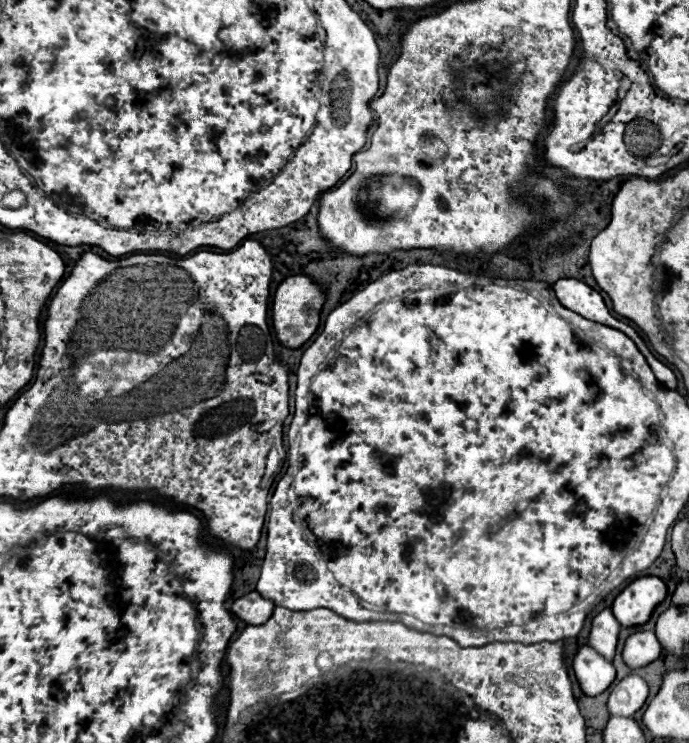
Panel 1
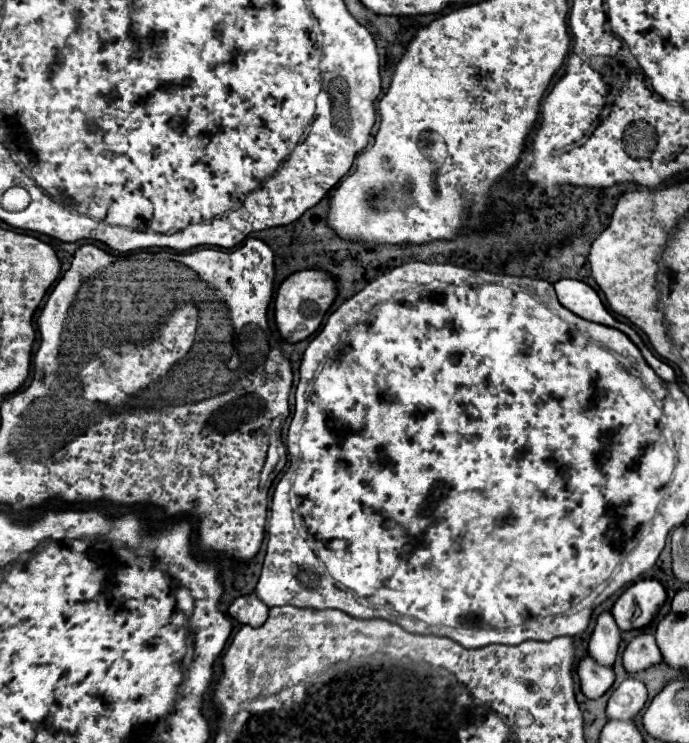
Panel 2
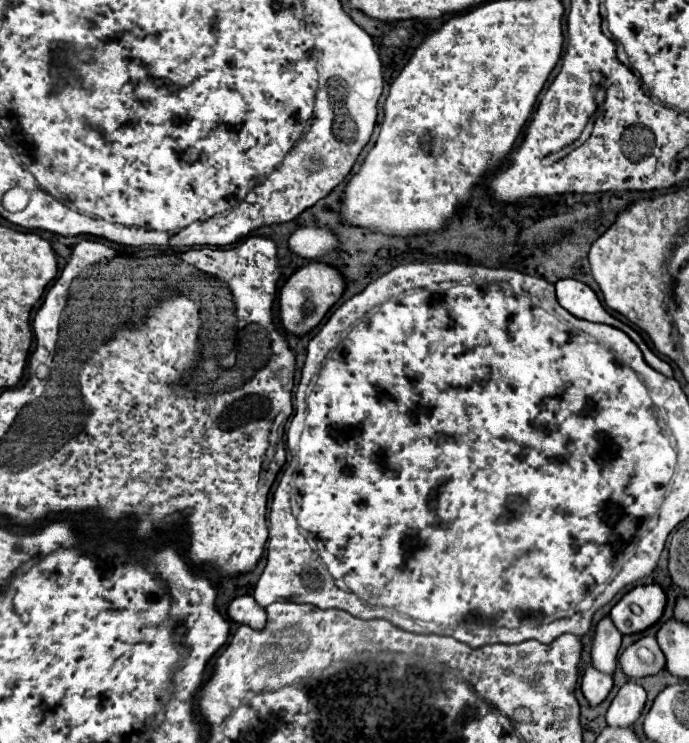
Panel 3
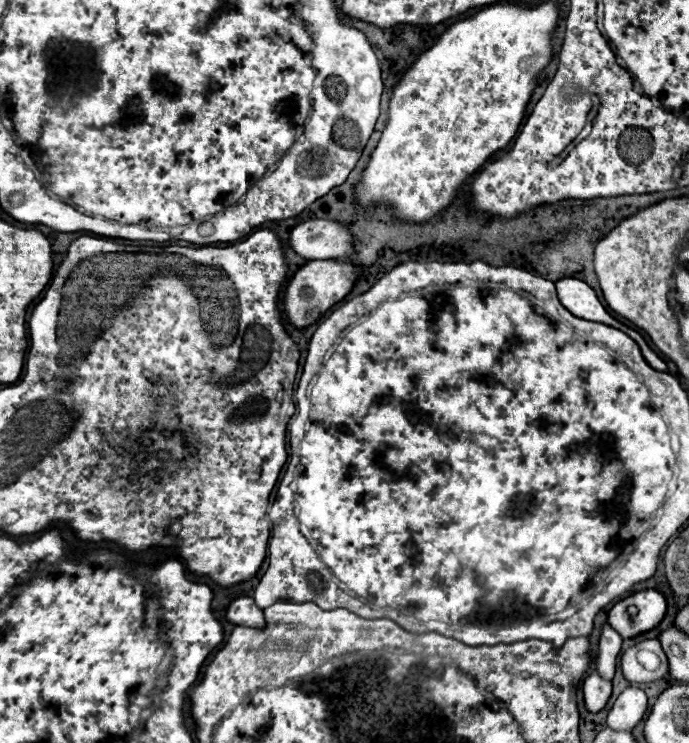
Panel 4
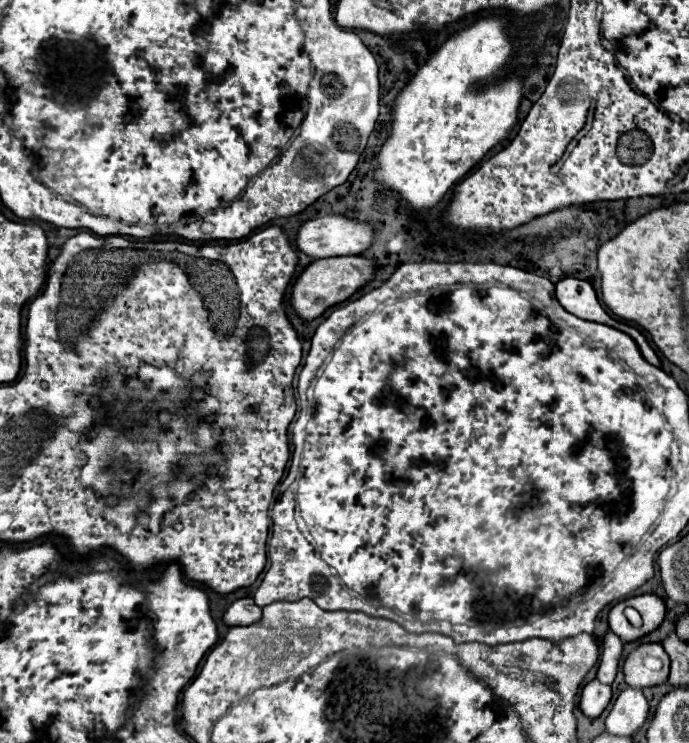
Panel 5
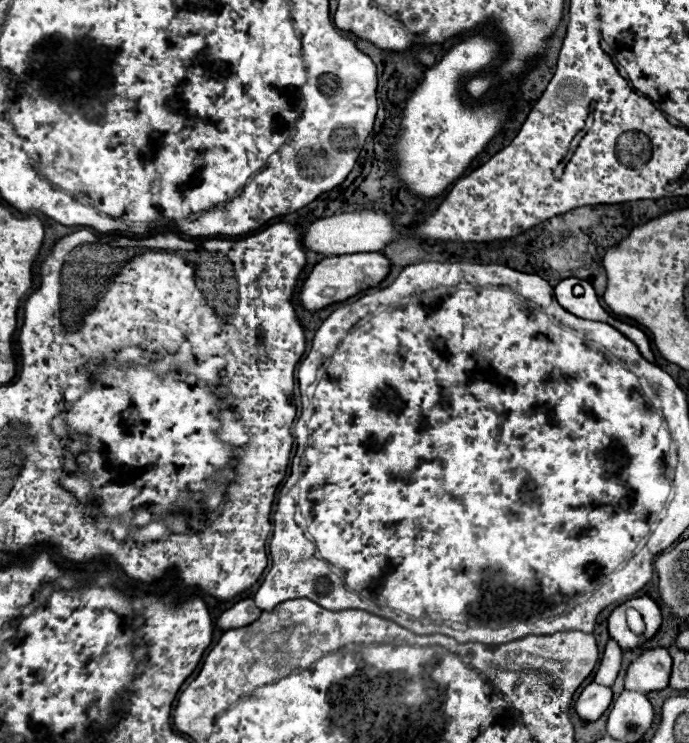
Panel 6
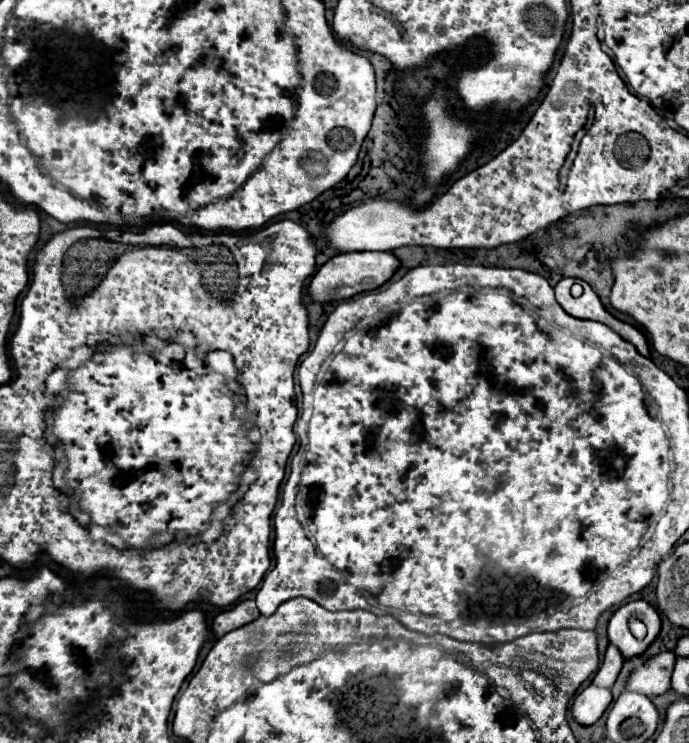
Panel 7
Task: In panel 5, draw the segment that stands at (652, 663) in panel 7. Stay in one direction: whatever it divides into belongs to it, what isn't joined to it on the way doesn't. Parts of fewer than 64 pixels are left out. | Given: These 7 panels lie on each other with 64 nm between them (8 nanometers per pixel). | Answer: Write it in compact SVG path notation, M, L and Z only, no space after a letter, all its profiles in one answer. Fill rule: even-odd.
M650 642L650 644L642 644L638 648L634 648L628 658L624 660L624 678L626 684L632 688L646 688L646 686L656 686L668 680L668 672L670 672L670 658L668 654L662 650L662 646L658 642ZM644 656L654 656L662 662L662 666L658 670L650 670L644 666Z

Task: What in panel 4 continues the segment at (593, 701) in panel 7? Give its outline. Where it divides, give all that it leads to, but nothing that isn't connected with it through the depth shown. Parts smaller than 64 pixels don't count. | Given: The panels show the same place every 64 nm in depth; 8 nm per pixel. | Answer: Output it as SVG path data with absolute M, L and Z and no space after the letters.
M592 672L582 684L582 692L584 692L586 708L590 712L600 712L612 694L612 682L598 676L598 672Z

